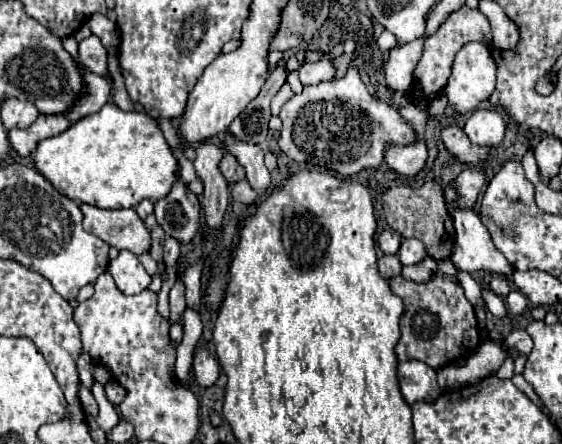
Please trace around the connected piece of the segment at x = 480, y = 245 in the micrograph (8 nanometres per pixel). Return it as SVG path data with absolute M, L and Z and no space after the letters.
M445 188L445 200L449 206L449 212L453 216L455 222L455 248L451 254L451 260L455 264L455 270L461 272L477 272L477 270L489 270L493 274L501 274L501 276L511 276L511 272L515 272L515 268L511 268L511 264L507 264L507 258L493 246L489 230L483 226L481 218L475 214L475 210L453 210L451 202L457 198L453 188Z

